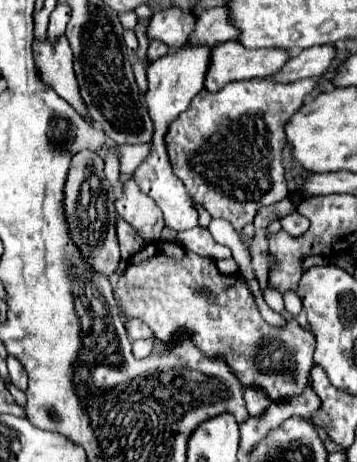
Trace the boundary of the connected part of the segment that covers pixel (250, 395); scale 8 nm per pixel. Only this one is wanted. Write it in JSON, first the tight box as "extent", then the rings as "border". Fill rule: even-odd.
{"extent":[244,386,270,418],"border":[[[248,386],[244,390],[244,400],[246,400],[246,406],[248,406],[250,416],[254,416],[254,418],[262,416],[266,412],[266,408],[270,406],[270,398],[260,388],[250,388]]]}

